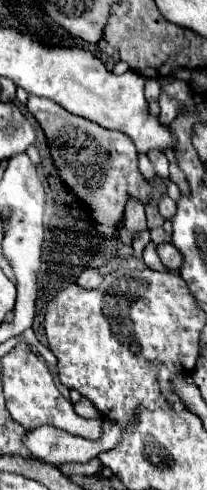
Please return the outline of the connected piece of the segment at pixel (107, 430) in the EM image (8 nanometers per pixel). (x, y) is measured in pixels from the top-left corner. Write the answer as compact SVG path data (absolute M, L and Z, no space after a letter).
M106 418L102 420L102 438L98 440L86 440L86 438L80 438L80 436L72 436L64 430L58 430L54 426L40 426L28 434L24 434L22 442L24 446L28 448L28 452L36 458L36 460L42 460L42 462L48 462L48 464L54 464L54 466L60 466L60 464L66 464L66 462L76 462L76 464L86 464L90 462L92 458L96 458L100 452L106 452L106 450L112 450L120 444L120 438L124 438L124 430L116 424L116 422L108 422Z

